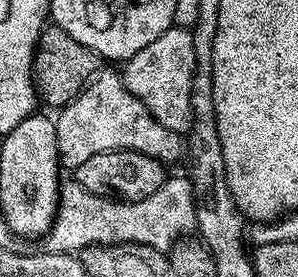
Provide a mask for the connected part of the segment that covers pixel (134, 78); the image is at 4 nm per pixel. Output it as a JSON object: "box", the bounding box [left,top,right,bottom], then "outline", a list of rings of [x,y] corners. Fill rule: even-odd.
{"box":[123,26,197,135],"outline":[[[170,26],[167,32],[163,32],[163,36],[151,40],[147,48],[128,58],[123,66],[123,77],[131,96],[143,100],[151,116],[155,116],[163,128],[171,128],[177,134],[184,135],[193,122],[191,84],[197,61],[192,33],[188,29],[180,30],[179,26]]]}

